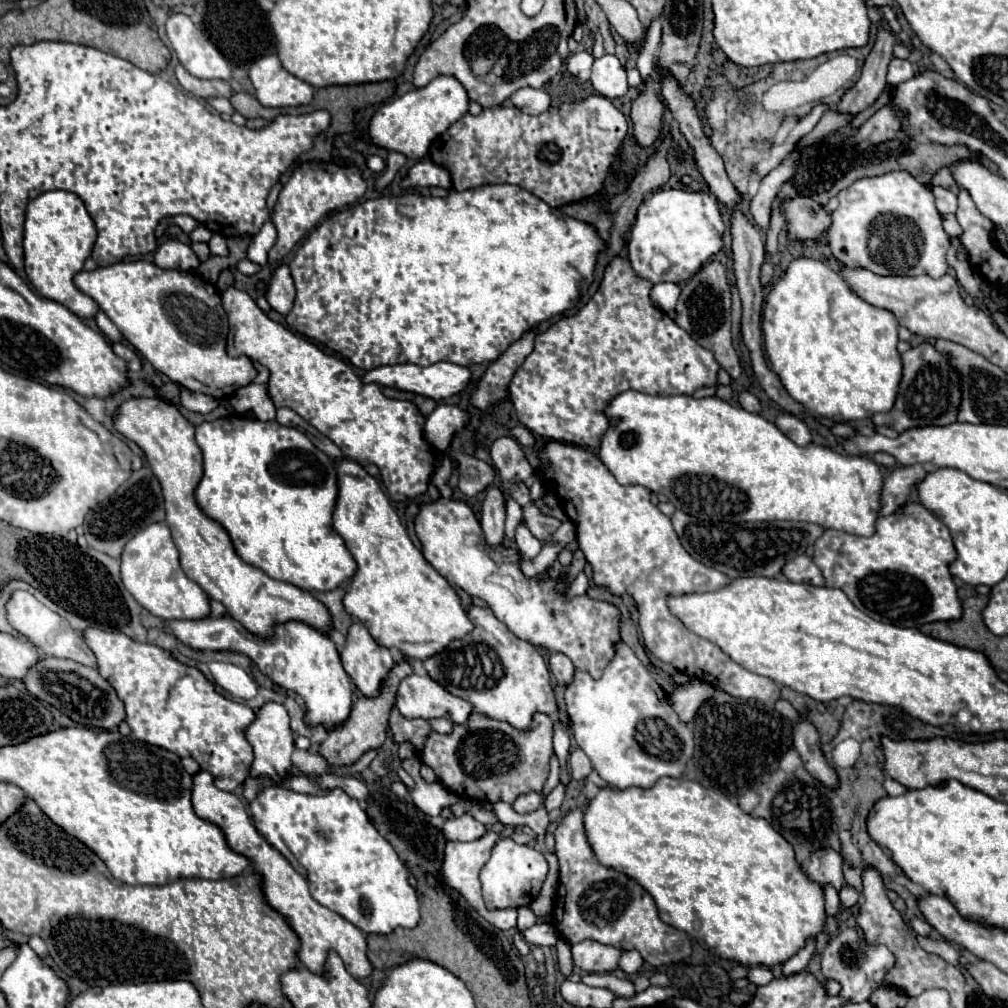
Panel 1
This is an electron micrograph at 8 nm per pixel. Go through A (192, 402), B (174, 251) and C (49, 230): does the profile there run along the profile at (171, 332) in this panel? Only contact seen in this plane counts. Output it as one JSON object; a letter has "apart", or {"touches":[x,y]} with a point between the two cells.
{"A":{"touches":[199,392]},"B":{"touches":[171,269]},"C":{"touches":[83,291]}}

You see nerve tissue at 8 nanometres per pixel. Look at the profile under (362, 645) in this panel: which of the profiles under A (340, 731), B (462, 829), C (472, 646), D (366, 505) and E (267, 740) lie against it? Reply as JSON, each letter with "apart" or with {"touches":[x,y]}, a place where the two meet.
{"A":{"touches":[370,696]},"B":"apart","C":"apart","D":{"touches":[372,635]},"E":"apart"}

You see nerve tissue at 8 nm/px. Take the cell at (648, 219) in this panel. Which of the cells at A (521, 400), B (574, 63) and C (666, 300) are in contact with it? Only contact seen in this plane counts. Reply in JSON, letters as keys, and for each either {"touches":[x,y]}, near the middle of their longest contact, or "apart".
{"A":{"touches":[634,270]},"B":"apart","C":{"touches":[667,281]}}

